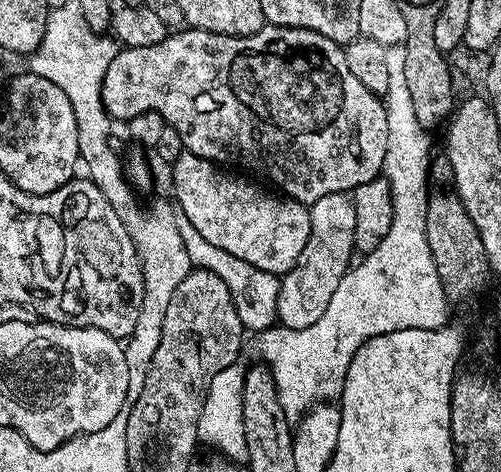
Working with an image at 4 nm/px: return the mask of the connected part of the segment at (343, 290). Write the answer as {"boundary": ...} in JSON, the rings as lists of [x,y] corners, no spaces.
{"boundary":[[[386,56],[386,71],[390,73],[386,97],[388,141],[382,176],[388,181],[392,195],[390,231],[382,242],[378,242],[374,251],[361,259],[364,261],[360,265],[357,263],[349,267],[342,282],[338,282],[338,290],[334,290],[334,298],[330,298],[330,306],[326,306],[326,314],[322,314],[314,326],[306,326],[306,330],[283,326],[269,328],[277,323],[281,277],[258,270],[234,254],[212,246],[185,215],[177,211],[178,230],[193,267],[206,269],[222,278],[234,299],[238,318],[241,318],[247,331],[265,330],[256,336],[256,352],[260,355],[257,357],[271,367],[282,410],[292,422],[299,421],[313,404],[332,402],[339,397],[354,354],[370,338],[390,334],[394,330],[434,330],[449,323],[450,302],[444,297],[442,282],[434,270],[430,246],[426,246],[430,161],[434,156],[432,140],[428,137],[431,135],[414,114],[414,102],[410,102],[406,76],[396,76],[392,56]]]}

